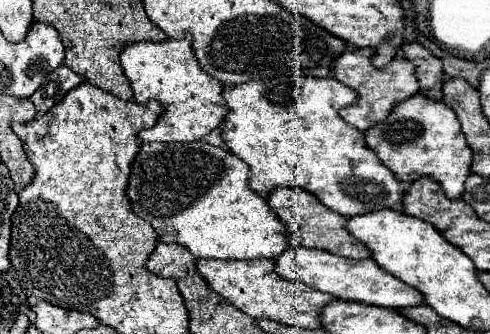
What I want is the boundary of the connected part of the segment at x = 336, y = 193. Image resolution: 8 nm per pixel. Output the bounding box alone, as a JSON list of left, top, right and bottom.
[222,77,404,217]

